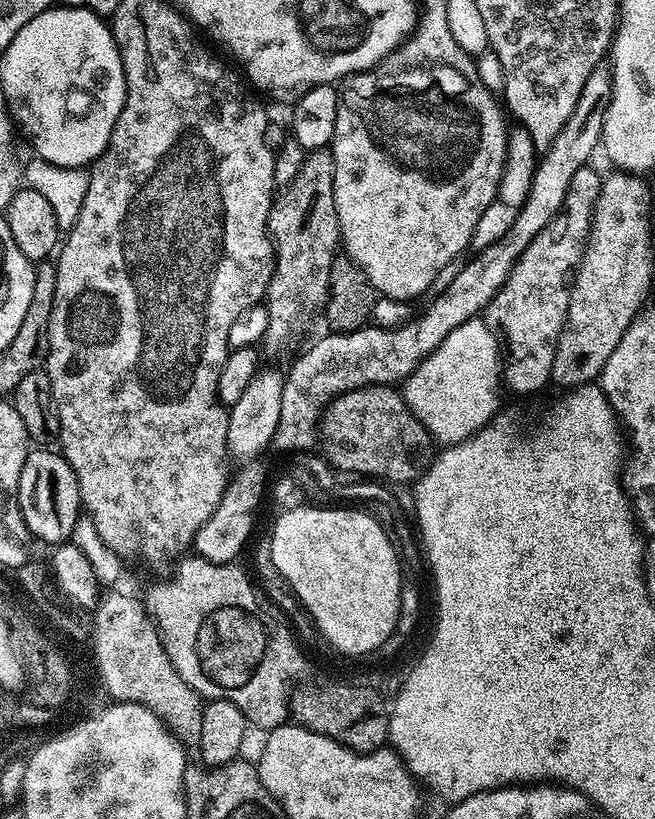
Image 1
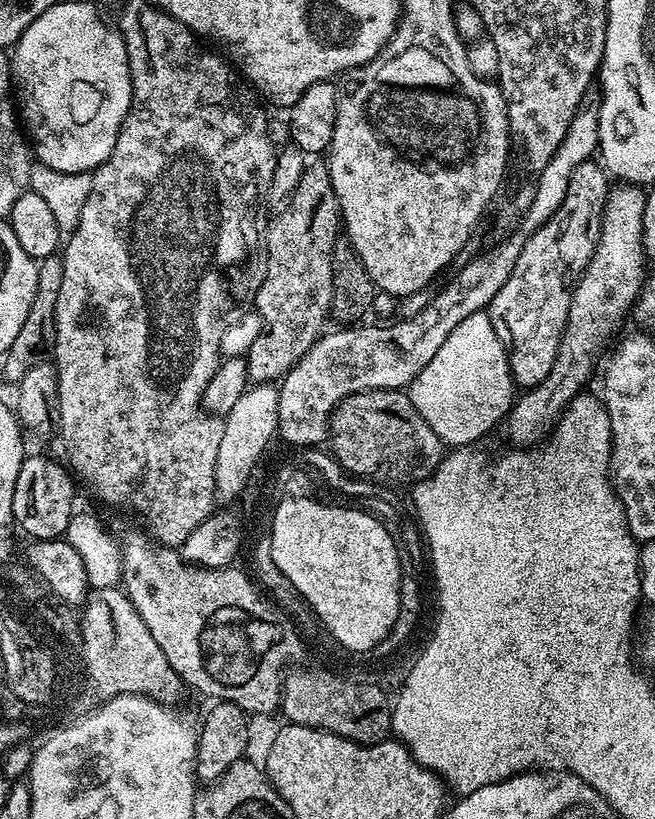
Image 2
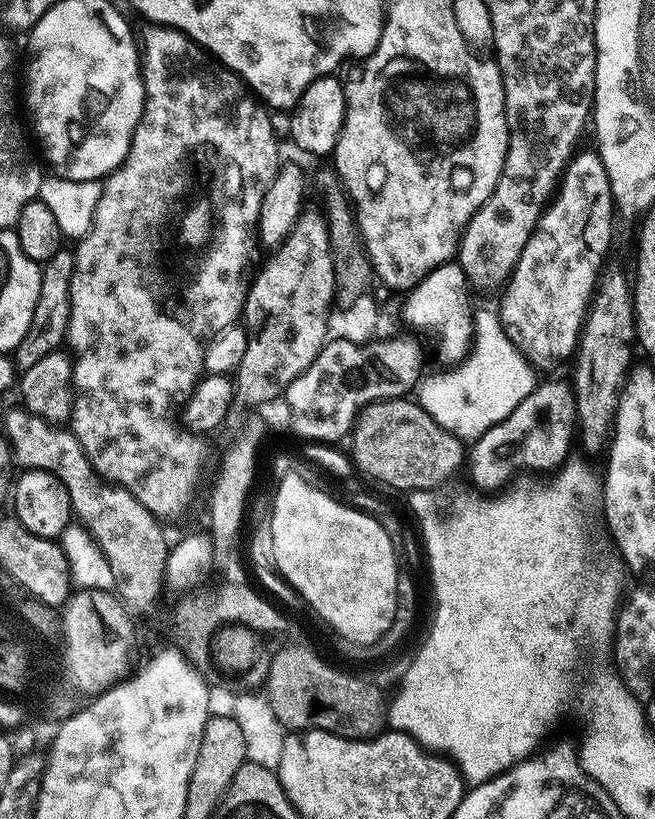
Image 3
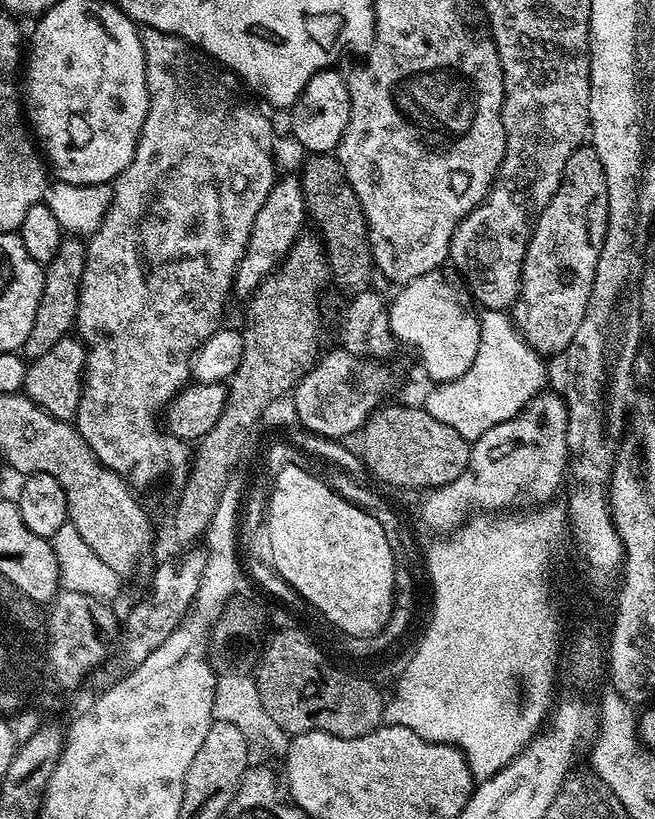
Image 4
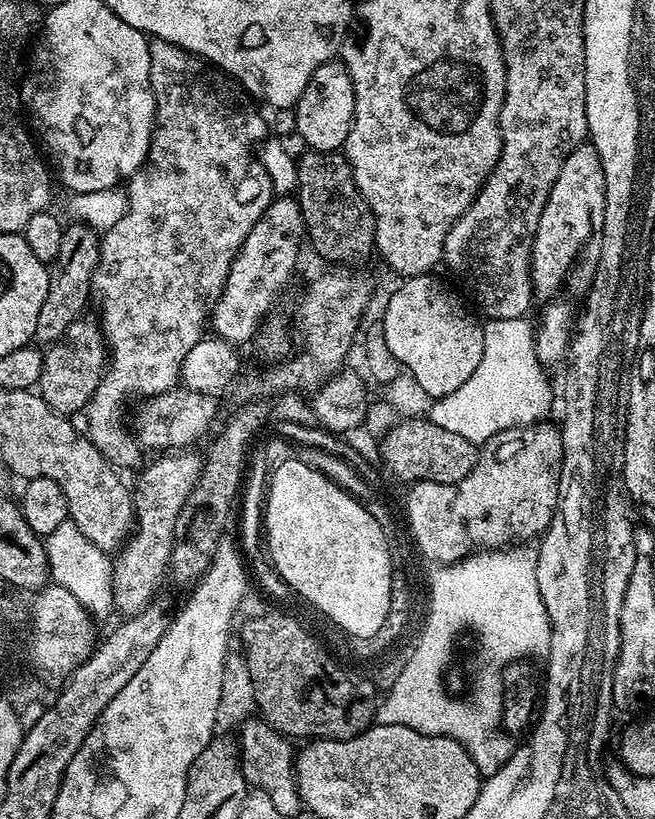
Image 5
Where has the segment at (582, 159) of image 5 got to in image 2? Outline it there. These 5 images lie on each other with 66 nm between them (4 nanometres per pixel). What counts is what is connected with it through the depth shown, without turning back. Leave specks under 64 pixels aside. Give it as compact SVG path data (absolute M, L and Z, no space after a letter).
M595 159L582 162L582 166L574 169L574 174L570 174L570 182L566 186L566 198L562 198L562 206L558 206L558 210L554 210L554 216L528 239L522 254L518 254L518 262L510 278L506 278L502 290L498 290L498 294L494 294L494 298L488 303L488 317L498 338L504 344L504 349L508 351L512 379L521 389L538 386L542 378L550 374L550 366L554 366L560 339L565 326L568 325L574 281L592 261L592 251L596 248L596 239L600 236L600 214L609 187L609 173Z

